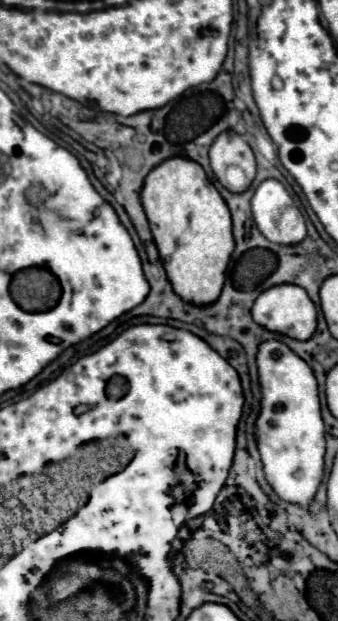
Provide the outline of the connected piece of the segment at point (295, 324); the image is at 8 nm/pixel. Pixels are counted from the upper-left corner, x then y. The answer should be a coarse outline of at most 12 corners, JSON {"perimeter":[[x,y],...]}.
{"perimeter":[[298,285],[260,293],[252,317],[264,329],[310,339],[316,307]]}

